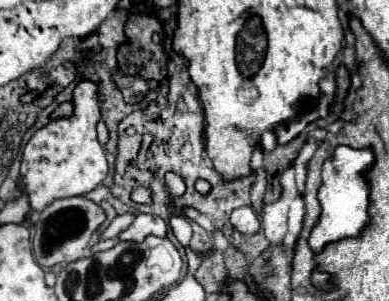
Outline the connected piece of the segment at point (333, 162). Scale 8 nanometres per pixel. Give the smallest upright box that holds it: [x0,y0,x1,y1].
[307,145,373,253]

